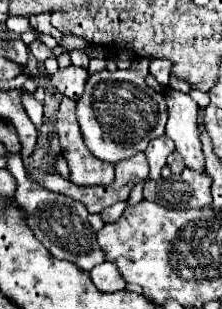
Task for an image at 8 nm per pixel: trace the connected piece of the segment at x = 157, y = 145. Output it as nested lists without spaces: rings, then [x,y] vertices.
[[[165,134],[149,142],[149,146],[147,146],[147,150],[145,150],[147,160],[149,160],[149,166],[151,166],[151,170],[149,170],[149,180],[161,178],[161,168],[165,166],[165,160],[167,160],[167,156],[169,156],[173,150],[175,150],[175,146],[173,146],[173,142],[171,142]]]

